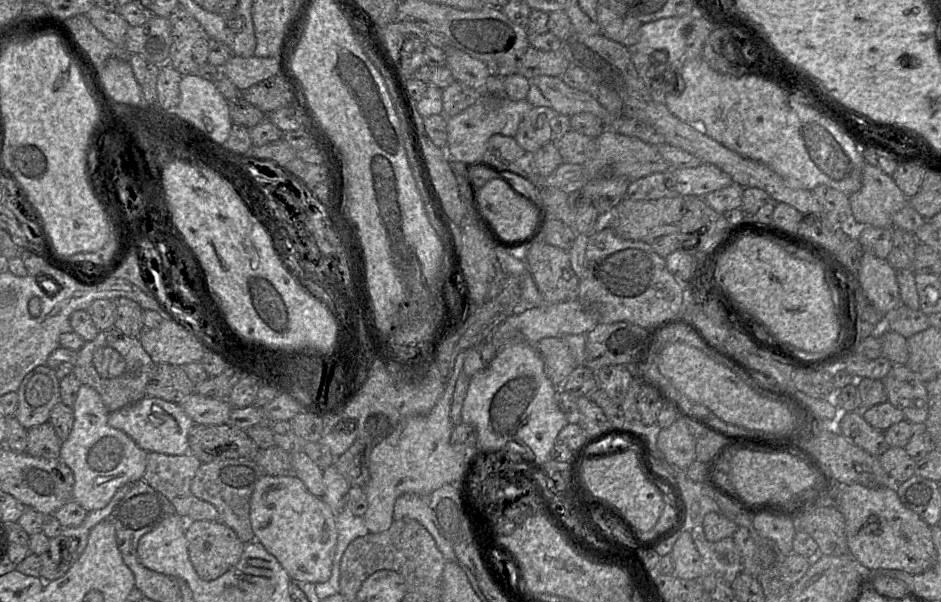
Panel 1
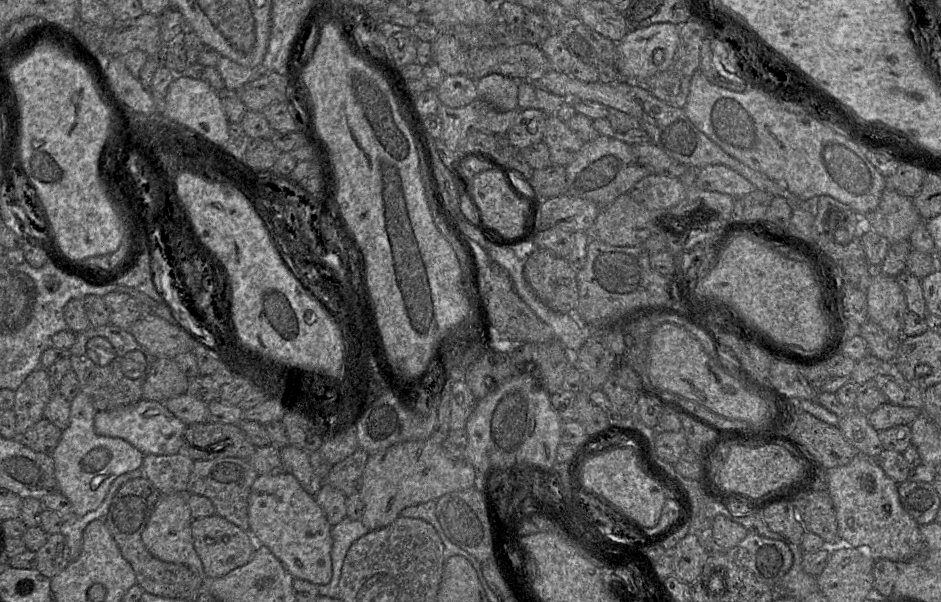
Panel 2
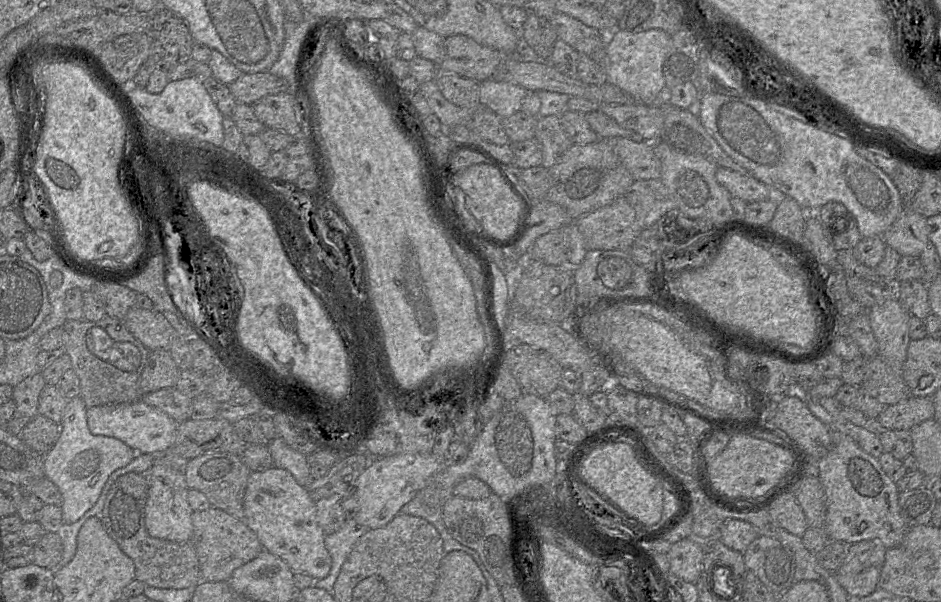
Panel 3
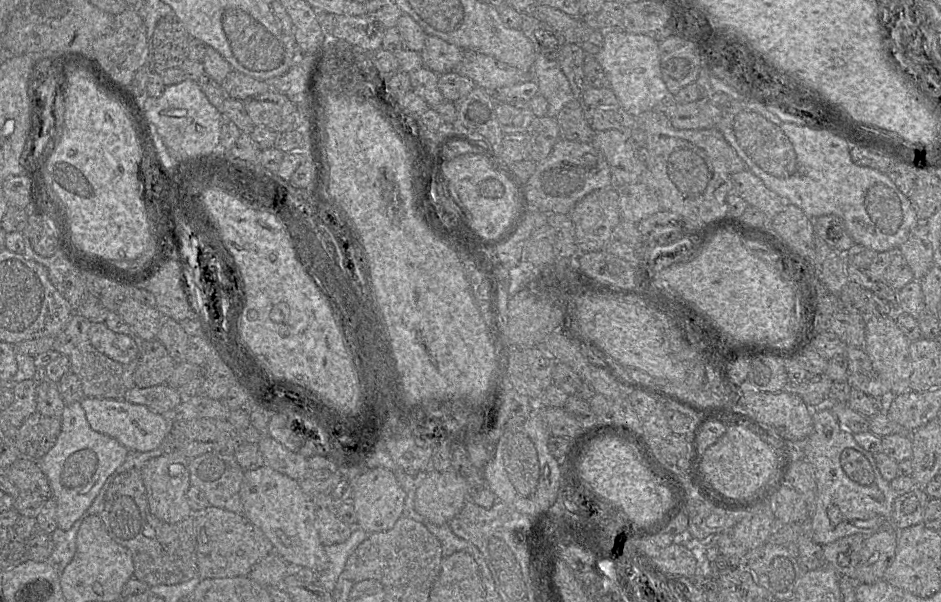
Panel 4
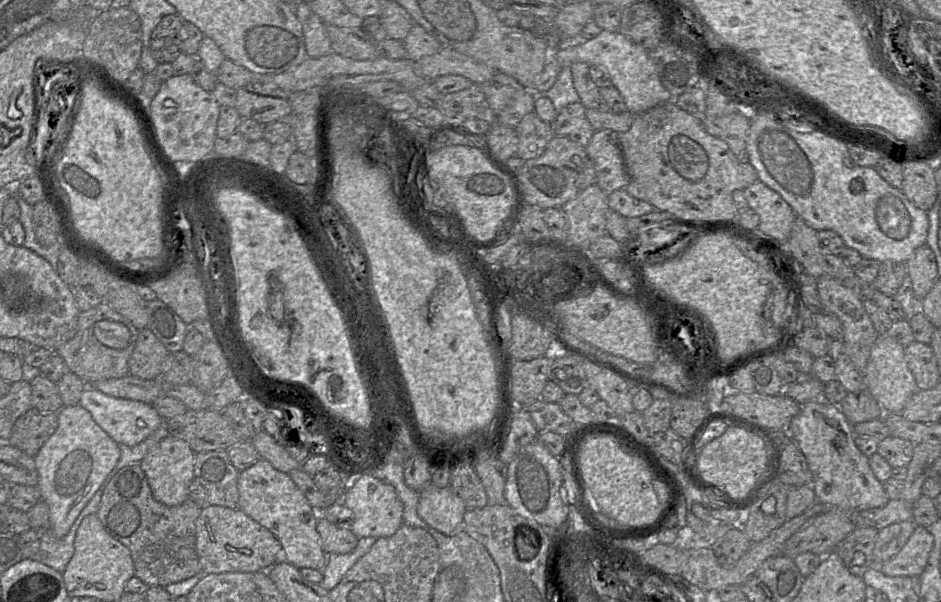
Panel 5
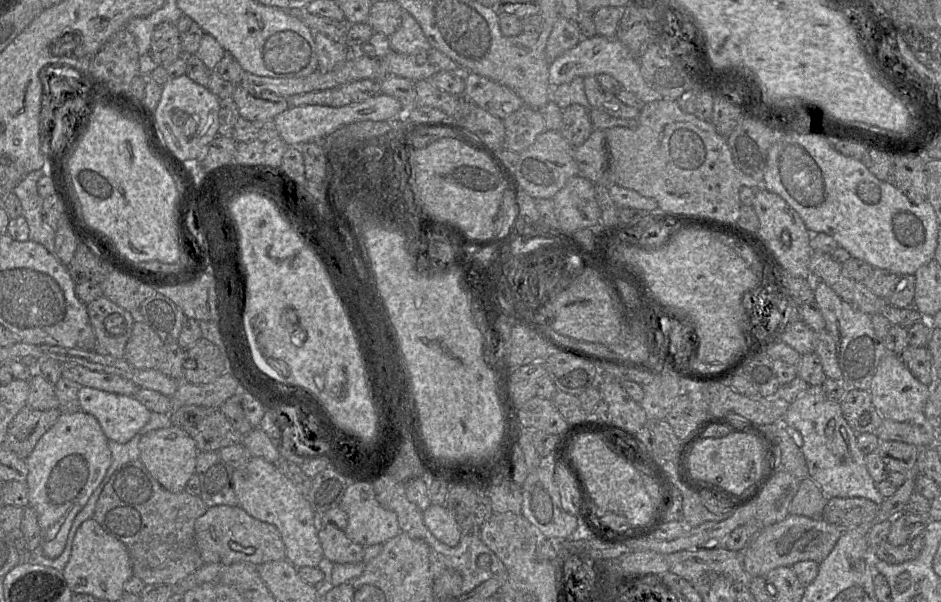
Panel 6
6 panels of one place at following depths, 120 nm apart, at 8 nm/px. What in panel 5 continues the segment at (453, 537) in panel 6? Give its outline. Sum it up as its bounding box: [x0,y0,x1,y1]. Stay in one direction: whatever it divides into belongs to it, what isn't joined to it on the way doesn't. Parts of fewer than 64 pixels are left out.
[418,483,467,536]

